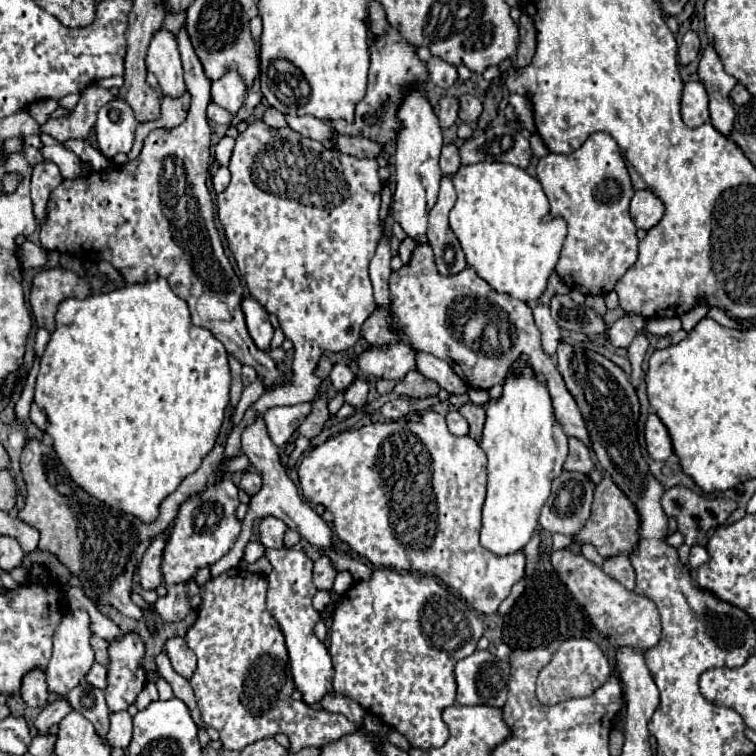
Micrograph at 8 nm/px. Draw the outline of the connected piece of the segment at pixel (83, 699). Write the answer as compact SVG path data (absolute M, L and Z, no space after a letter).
M81 681L75 689L69 691L67 701L75 711L79 711L83 717L87 717L93 725L95 731L105 737L109 731L109 709L103 697L103 691L89 685L87 681Z

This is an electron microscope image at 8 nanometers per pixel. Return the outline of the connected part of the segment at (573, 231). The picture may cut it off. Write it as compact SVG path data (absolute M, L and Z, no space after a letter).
M593 133L575 153L549 153L537 163L537 179L551 203L551 217L565 217L567 237L555 267L569 289L585 295L607 295L625 271L637 261L637 227L629 217L629 201L635 193L625 161L615 139Z

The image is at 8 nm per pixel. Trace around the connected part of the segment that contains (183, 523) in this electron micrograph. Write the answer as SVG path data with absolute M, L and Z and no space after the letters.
M229 477L217 485L209 485L203 493L199 493L199 497L193 495L179 507L175 525L167 539L167 547L163 551L161 571L167 585L191 581L201 567L209 567L229 553L241 531L241 521L235 515L237 507L237 487Z

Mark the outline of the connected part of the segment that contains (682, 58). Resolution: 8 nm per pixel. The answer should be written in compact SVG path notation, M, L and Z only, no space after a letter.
M687 31L681 39L681 45L677 49L677 55L679 55L679 63L681 65L689 65L691 61L697 59L697 53L699 53L699 35L695 31Z

